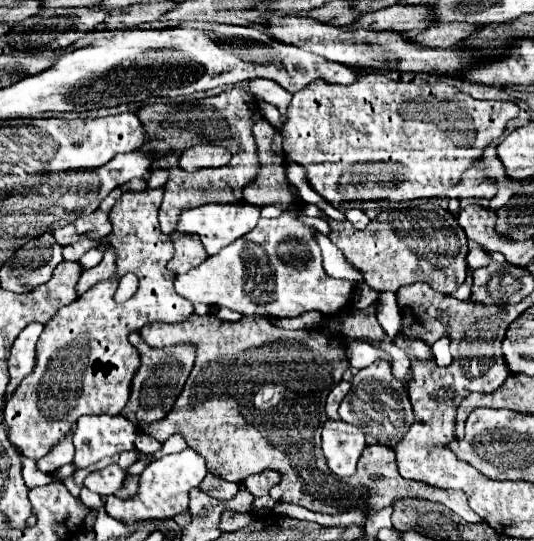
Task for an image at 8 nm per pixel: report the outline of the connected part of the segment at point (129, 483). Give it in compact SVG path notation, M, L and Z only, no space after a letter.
M128 475L124 481L122 488L115 493L115 496L121 499L131 498L131 496L134 496L137 493L138 484L138 475Z

